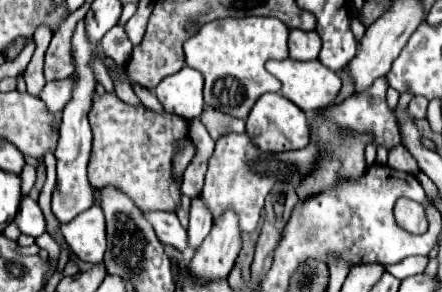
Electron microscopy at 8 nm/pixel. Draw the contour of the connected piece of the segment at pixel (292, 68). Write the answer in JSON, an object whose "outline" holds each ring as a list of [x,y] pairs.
{"outline":[[[287,58],[287,60],[281,60],[281,62],[269,60],[267,70],[283,84],[281,94],[285,98],[289,98],[293,104],[297,104],[305,112],[319,110],[319,108],[325,108],[325,106],[333,104],[335,98],[339,96],[339,90],[341,90],[339,74],[325,68],[319,60],[309,60],[309,62],[297,62],[293,58]]]}

